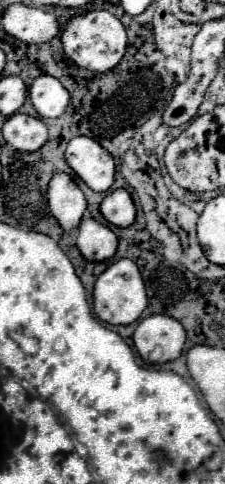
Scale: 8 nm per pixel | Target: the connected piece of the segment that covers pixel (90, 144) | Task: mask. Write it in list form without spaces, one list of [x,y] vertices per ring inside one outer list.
[[[72,138],[66,148],[66,162],[94,192],[106,192],[114,184],[114,158],[92,138]]]

